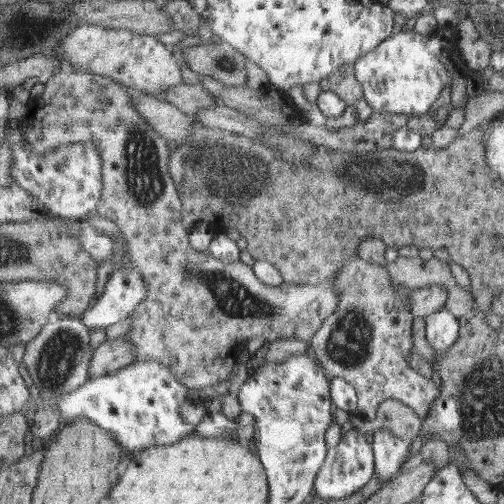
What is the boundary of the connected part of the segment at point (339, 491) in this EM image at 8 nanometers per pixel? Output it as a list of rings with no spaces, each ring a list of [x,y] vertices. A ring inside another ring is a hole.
[[[350,430],[338,446],[330,448],[328,458],[316,479],[315,490],[319,497],[327,499],[353,498],[372,482],[372,472],[374,472],[374,458],[372,458],[372,444],[366,440],[366,430]]]

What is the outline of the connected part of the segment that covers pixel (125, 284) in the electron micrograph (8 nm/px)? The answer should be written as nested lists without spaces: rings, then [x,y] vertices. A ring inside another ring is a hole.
[[[118,268],[110,276],[104,294],[92,309],[85,311],[84,322],[90,330],[110,328],[126,318],[131,318],[142,302],[148,299],[142,270]]]

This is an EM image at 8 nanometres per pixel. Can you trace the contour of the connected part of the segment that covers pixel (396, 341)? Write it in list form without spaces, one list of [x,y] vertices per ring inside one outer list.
[[[360,256],[349,259],[340,269],[336,279],[336,290],[342,294],[338,311],[324,323],[320,332],[311,340],[313,355],[324,363],[328,374],[333,377],[347,378],[358,391],[360,412],[376,418],[376,410],[381,402],[388,399],[399,400],[416,411],[424,420],[431,410],[431,405],[439,398],[441,388],[436,386],[431,377],[424,378],[408,364],[408,355],[412,353],[412,312],[406,290],[392,280],[386,266],[368,261]]]

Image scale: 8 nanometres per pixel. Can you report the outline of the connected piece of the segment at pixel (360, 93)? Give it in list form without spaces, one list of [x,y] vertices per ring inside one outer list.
[[[355,65],[344,66],[344,68],[340,69],[340,72],[326,78],[322,85],[328,91],[336,91],[347,103],[348,107],[353,106],[365,96],[364,85],[356,75]]]

